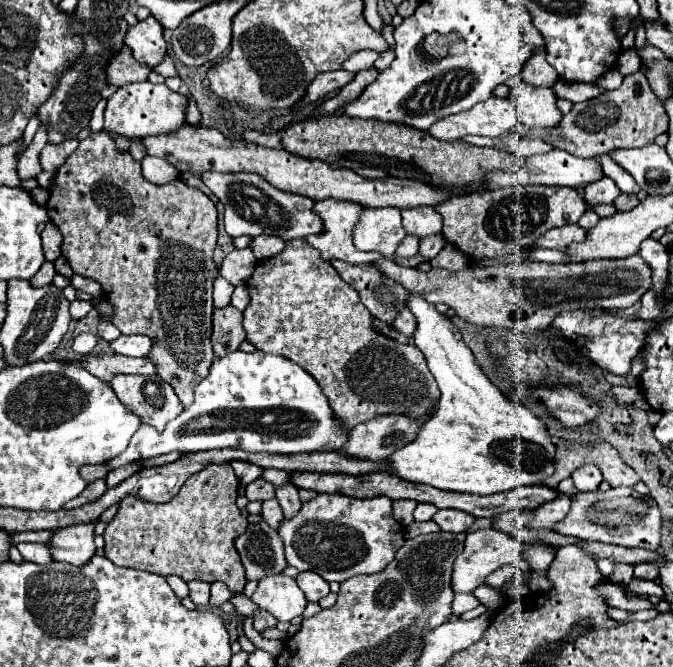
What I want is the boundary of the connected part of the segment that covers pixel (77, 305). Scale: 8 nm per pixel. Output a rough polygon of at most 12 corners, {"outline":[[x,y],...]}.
{"outline":[[75,299],[71,303],[71,317],[83,319],[93,305]]}

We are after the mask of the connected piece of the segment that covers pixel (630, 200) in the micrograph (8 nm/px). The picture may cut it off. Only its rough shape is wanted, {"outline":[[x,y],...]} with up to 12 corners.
{"outline":[[621,193],[615,199],[617,211],[631,211],[639,205],[637,195]]}

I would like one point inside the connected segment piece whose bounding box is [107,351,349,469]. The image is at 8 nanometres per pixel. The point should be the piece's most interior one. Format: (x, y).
(256, 402)

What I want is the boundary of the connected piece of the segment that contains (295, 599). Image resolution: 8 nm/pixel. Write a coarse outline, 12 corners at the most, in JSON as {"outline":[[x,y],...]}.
{"outline":[[287,575],[259,581],[251,597],[279,621],[305,609],[303,591]]}

